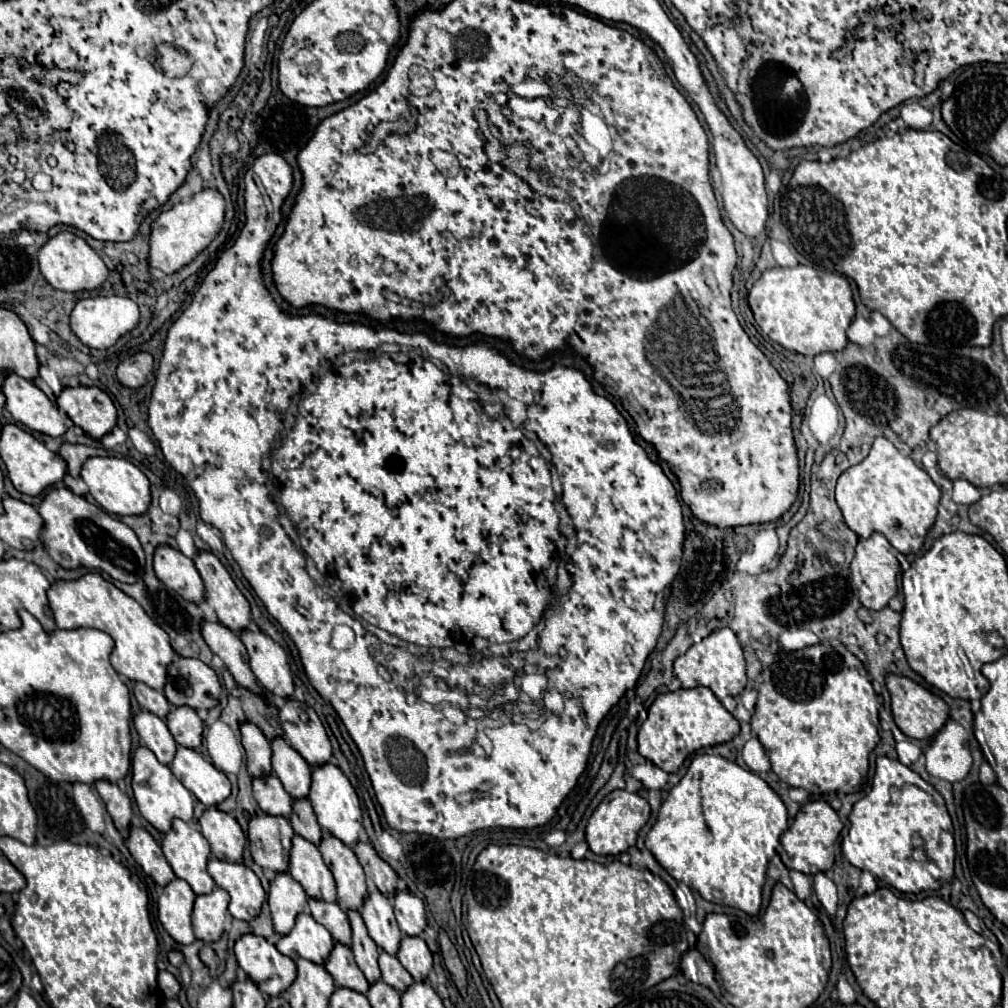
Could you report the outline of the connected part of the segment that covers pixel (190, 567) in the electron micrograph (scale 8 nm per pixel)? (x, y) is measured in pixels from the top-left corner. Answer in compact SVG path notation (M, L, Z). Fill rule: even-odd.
M161 545L155 551L155 573L173 591L199 605L205 599L205 585L195 563L173 547Z

